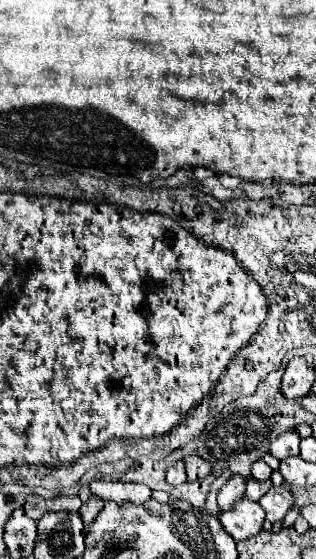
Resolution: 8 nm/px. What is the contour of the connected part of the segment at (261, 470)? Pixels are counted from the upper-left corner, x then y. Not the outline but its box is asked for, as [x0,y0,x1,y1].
[250,460,272,482]

